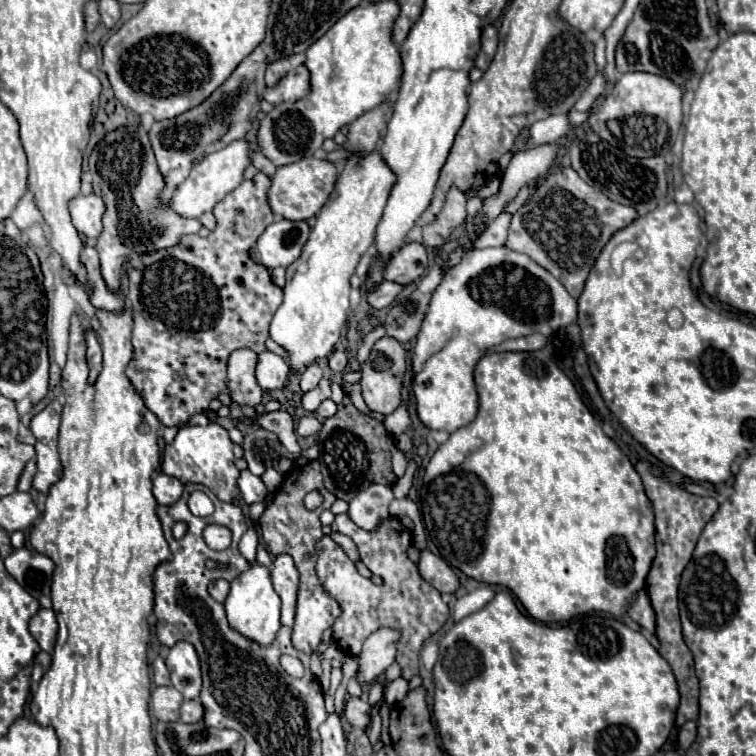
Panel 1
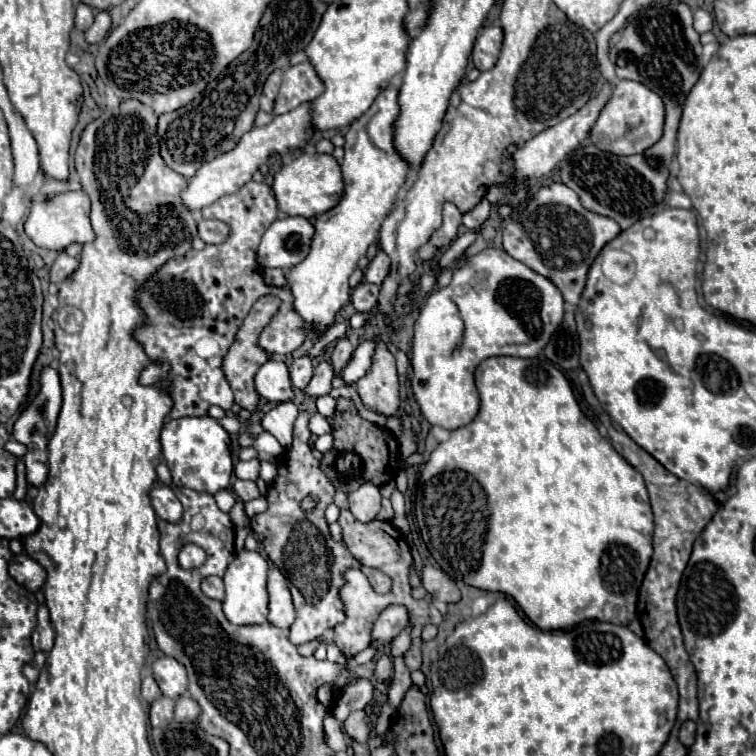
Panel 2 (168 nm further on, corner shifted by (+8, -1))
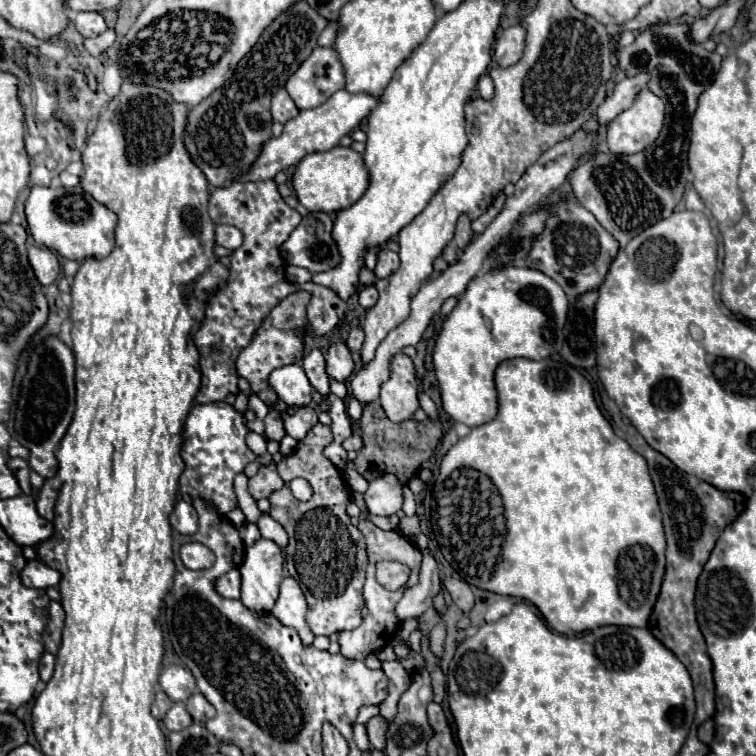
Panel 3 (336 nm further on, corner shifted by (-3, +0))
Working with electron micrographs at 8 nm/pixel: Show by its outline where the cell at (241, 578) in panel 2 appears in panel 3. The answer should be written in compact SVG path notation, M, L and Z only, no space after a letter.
M260 538L252 548L248 548L240 566L244 606L256 612L270 612L284 578L282 570L284 556L274 540Z

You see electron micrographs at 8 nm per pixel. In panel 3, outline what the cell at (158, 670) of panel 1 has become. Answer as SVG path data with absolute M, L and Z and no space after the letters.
M158 690L156 700L154 700L154 704L152 704L152 716L154 716L156 720L162 720L170 706L172 706L172 700L170 700L162 690Z

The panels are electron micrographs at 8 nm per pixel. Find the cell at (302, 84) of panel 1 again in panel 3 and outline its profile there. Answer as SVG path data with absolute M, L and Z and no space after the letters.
M316 46L288 78L286 90L300 110L324 104L336 90L344 88L344 68L332 46Z

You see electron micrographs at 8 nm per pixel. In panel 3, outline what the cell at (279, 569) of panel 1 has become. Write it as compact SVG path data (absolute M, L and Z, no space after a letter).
M284 578L280 584L280 596L272 608L272 614L284 624L294 628L304 644L312 644L314 634L308 628L304 616L306 616L306 598L304 592L300 590L298 582L294 578Z

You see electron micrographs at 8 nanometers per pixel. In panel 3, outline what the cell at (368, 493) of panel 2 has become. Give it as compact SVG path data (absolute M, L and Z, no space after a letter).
M382 474L380 478L370 482L364 500L370 508L370 514L388 518L402 508L402 484L394 474Z

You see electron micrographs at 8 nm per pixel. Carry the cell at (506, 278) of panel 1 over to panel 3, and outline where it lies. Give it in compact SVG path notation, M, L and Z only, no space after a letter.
M508 266L504 270L486 272L484 276L474 278L468 284L468 292L460 296L456 308L448 314L442 326L442 332L436 336L432 353L436 378L442 388L444 410L456 422L464 422L470 428L490 422L498 414L498 394L496 394L496 384L494 384L496 366L508 358L522 356L522 358L532 358L532 360L544 360L552 352L558 352L564 342L562 328L566 324L566 314L568 314L568 298L564 290L540 270Z

